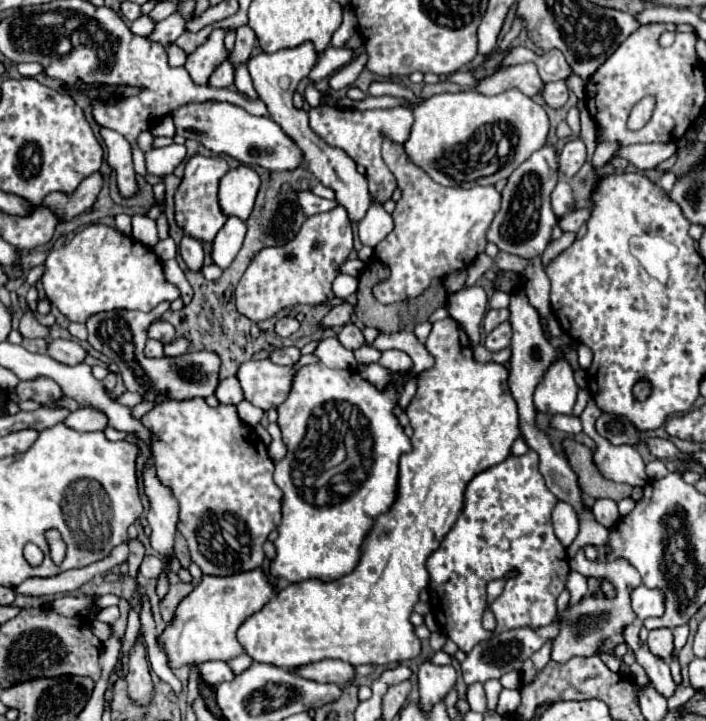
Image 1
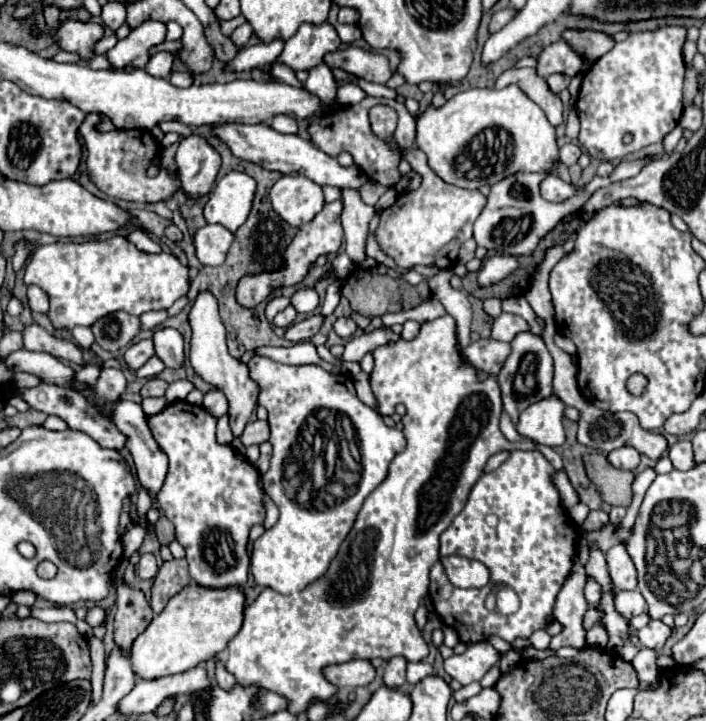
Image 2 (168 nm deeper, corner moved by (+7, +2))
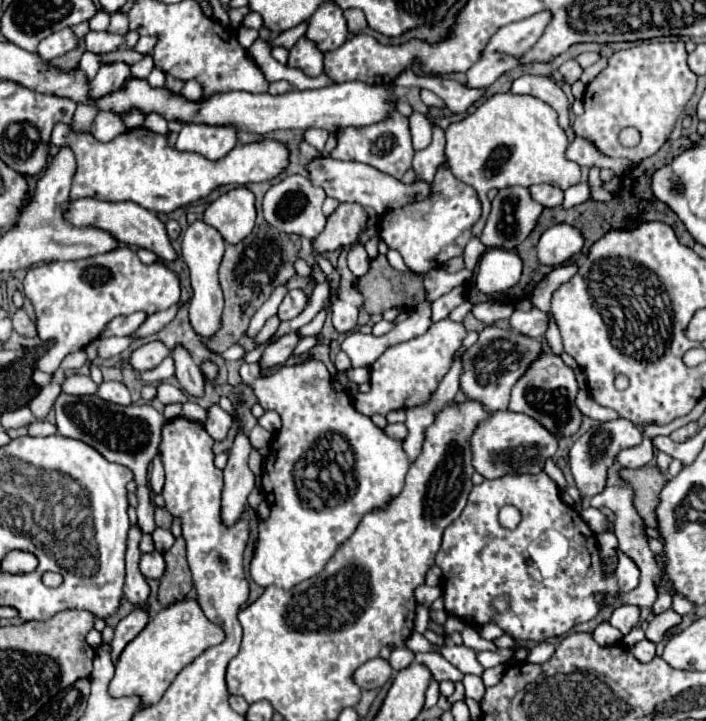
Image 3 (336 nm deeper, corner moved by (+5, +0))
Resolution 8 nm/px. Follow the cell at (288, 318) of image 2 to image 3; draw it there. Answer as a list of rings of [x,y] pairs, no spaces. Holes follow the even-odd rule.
[[[290,289],[278,309],[280,321],[288,321],[288,319],[294,319],[296,315],[300,315],[304,311],[306,303],[308,303],[308,297],[300,289]]]

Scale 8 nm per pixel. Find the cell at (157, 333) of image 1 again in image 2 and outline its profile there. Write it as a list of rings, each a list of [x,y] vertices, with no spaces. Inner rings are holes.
[[[158,329],[154,333],[156,355],[166,363],[166,367],[178,369],[184,363],[184,339],[176,329]]]

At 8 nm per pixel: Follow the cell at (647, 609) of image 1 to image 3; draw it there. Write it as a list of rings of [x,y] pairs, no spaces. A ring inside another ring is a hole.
[[[618,605],[610,615],[610,625],[616,627],[622,635],[630,633],[640,619],[640,607],[638,605]]]

